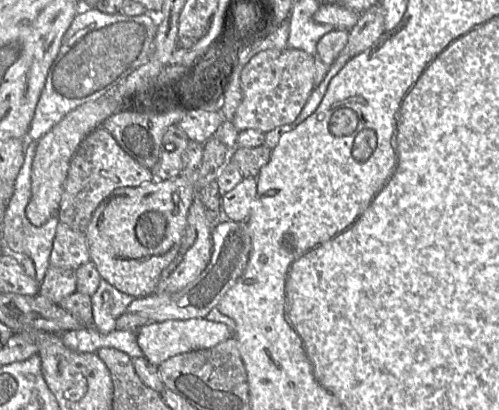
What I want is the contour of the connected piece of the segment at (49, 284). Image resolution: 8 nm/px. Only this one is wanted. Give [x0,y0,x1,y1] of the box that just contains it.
[39,266,77,305]

